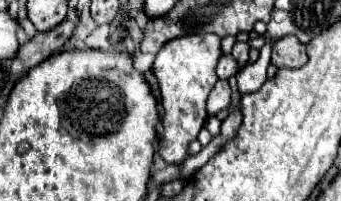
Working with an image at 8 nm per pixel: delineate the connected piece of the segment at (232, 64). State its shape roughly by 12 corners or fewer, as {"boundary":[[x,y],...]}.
{"boundary":[[221,56],[217,62],[217,76],[231,78],[237,74],[235,58]]}

